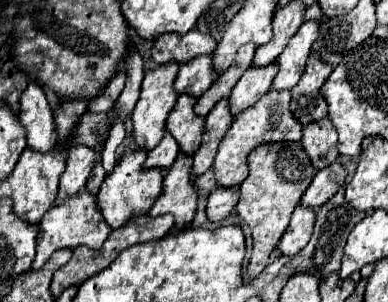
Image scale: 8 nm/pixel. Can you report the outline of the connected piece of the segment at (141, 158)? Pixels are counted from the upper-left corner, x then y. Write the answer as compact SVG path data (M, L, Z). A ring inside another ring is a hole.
M125 148L125 152L121 154L117 166L113 168L111 174L105 176L97 200L99 200L99 208L101 214L105 216L105 222L111 228L121 228L123 222L127 222L129 218L149 212L151 206L155 204L161 188L163 188L163 176L165 170L157 170L157 168L145 168L145 158L147 152L143 148Z

